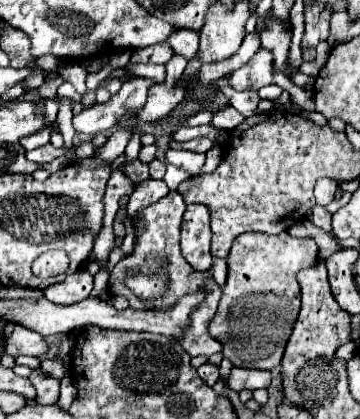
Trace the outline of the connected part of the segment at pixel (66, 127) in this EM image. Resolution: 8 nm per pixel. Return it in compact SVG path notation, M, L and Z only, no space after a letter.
M56 94L56 100L60 101L56 123L64 138L64 148L71 151L74 149L72 141L76 134L76 131L74 130L72 125L72 118L74 115L72 112L71 103L73 99L61 97Z

